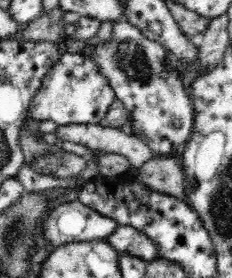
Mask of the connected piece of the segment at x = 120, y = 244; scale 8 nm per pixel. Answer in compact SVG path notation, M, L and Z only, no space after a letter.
M119 225L106 240L120 256L131 255L145 262L151 262L161 256L159 246L151 240L151 237L129 225Z

